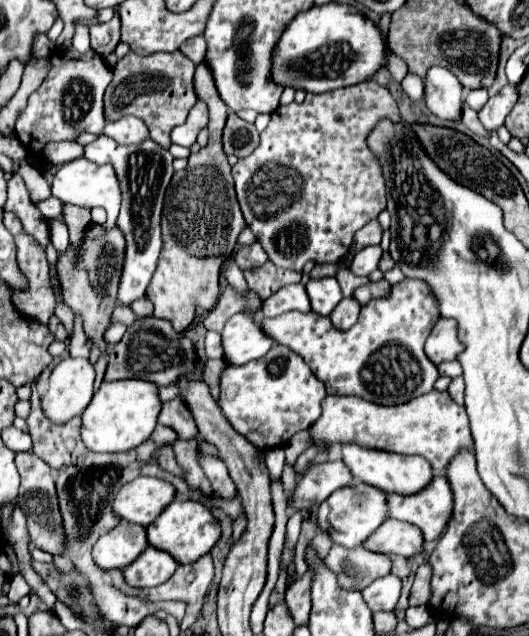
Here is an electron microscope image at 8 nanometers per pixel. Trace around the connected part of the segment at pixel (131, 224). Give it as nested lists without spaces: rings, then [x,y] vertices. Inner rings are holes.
[[[100,136],[96,142],[84,146],[84,158],[94,164],[112,164],[122,190],[122,206],[116,220],[116,226],[122,230],[126,240],[124,254],[124,270],[118,288],[118,300],[122,304],[132,304],[134,300],[146,294],[146,286],[156,270],[158,254],[162,250],[162,234],[160,234],[160,216],[164,194],[174,174],[172,154],[160,144],[146,138],[138,146],[120,146],[108,136]]]

